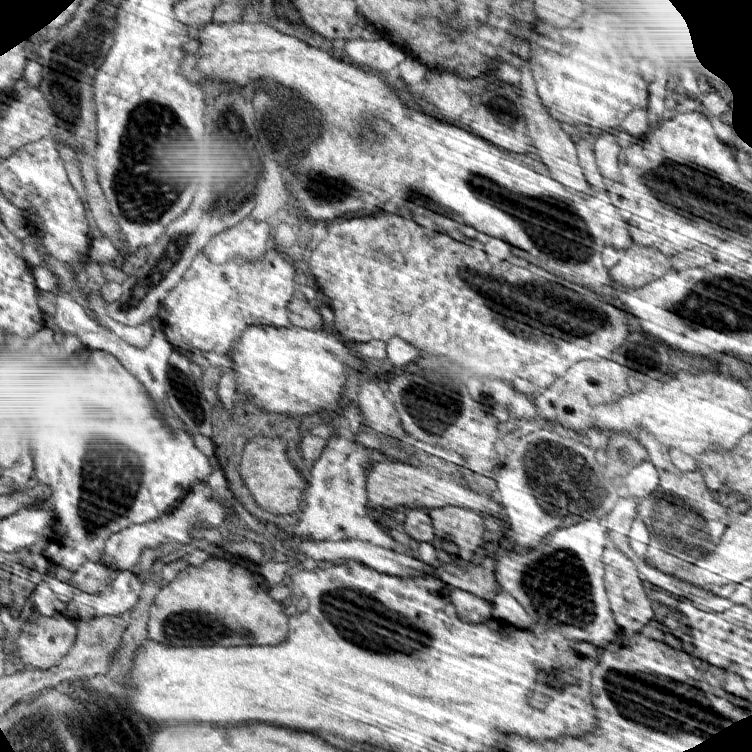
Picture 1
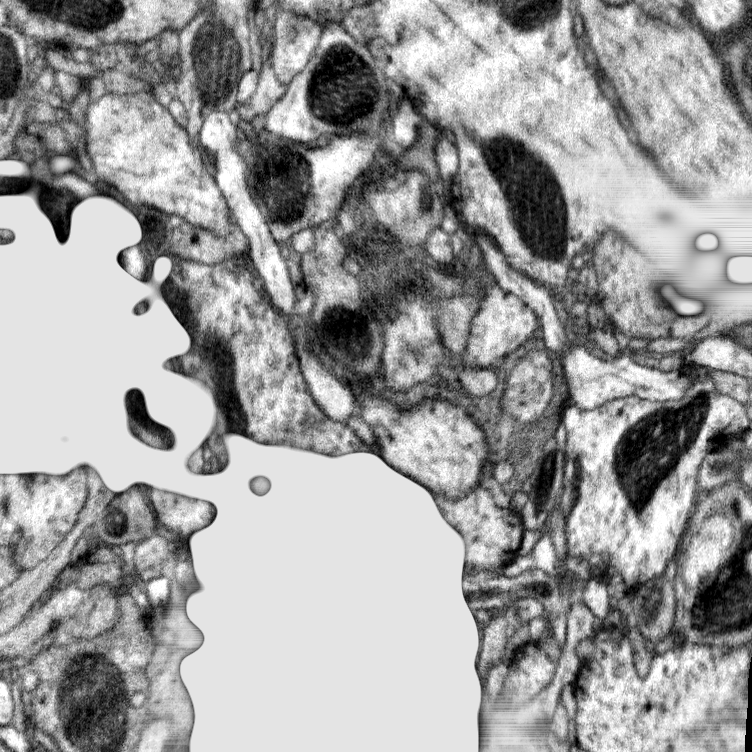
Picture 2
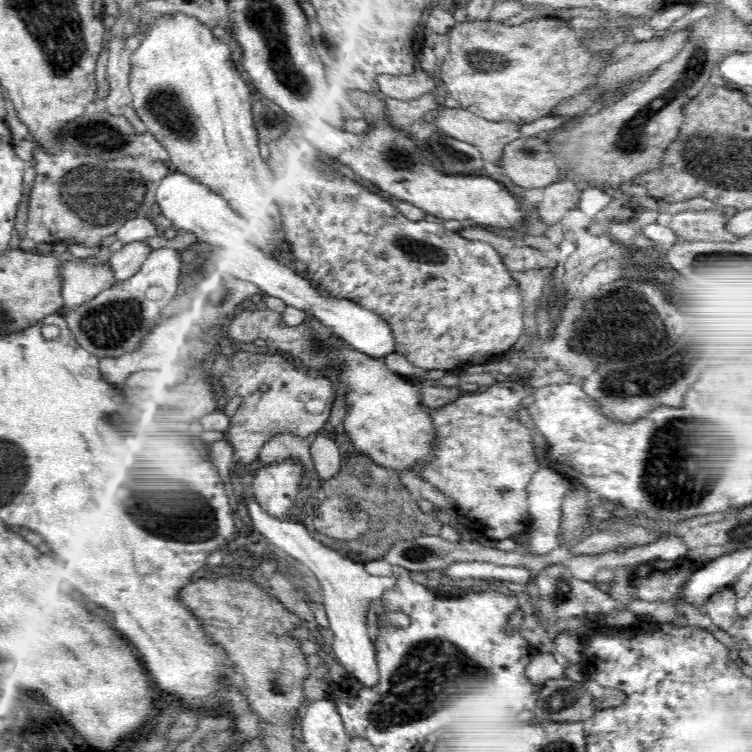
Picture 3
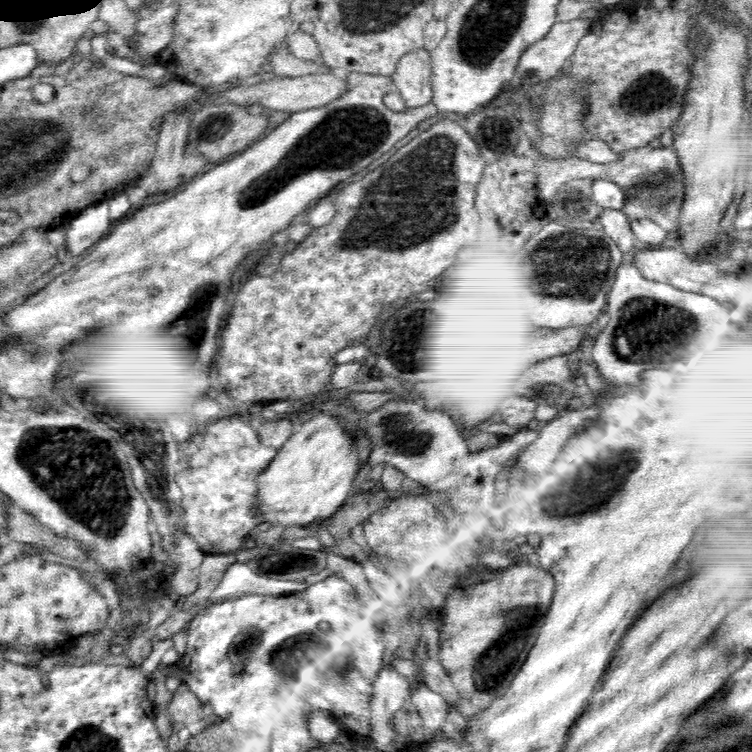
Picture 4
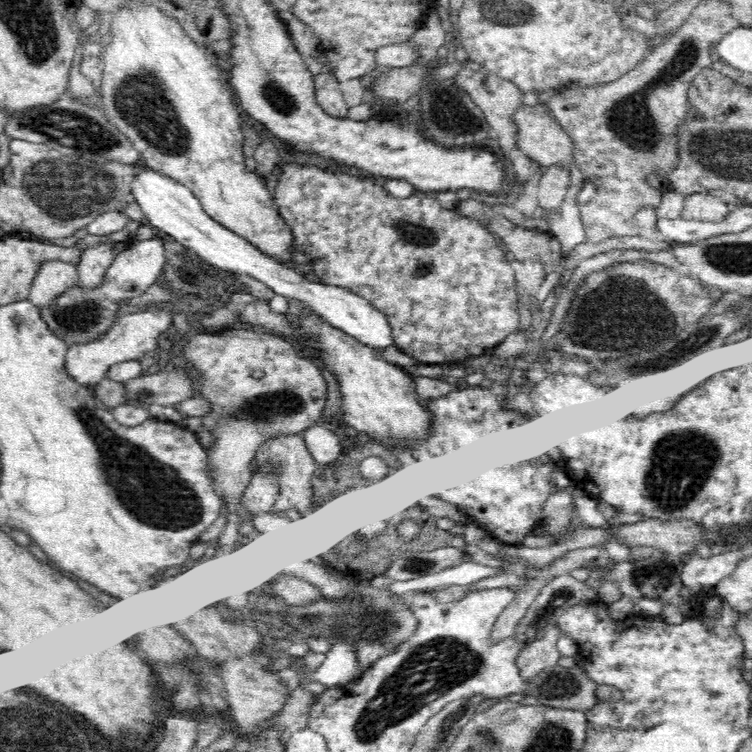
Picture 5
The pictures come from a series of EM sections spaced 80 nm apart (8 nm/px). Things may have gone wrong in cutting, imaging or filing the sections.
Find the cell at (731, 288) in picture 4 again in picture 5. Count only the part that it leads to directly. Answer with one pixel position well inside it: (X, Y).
(54, 277)

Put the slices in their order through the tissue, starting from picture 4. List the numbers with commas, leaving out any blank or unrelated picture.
4, 1, 2, 3, 5

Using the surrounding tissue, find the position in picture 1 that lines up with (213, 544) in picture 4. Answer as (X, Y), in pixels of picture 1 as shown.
(168, 318)

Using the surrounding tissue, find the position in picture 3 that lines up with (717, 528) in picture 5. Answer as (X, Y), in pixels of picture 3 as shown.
(729, 523)

